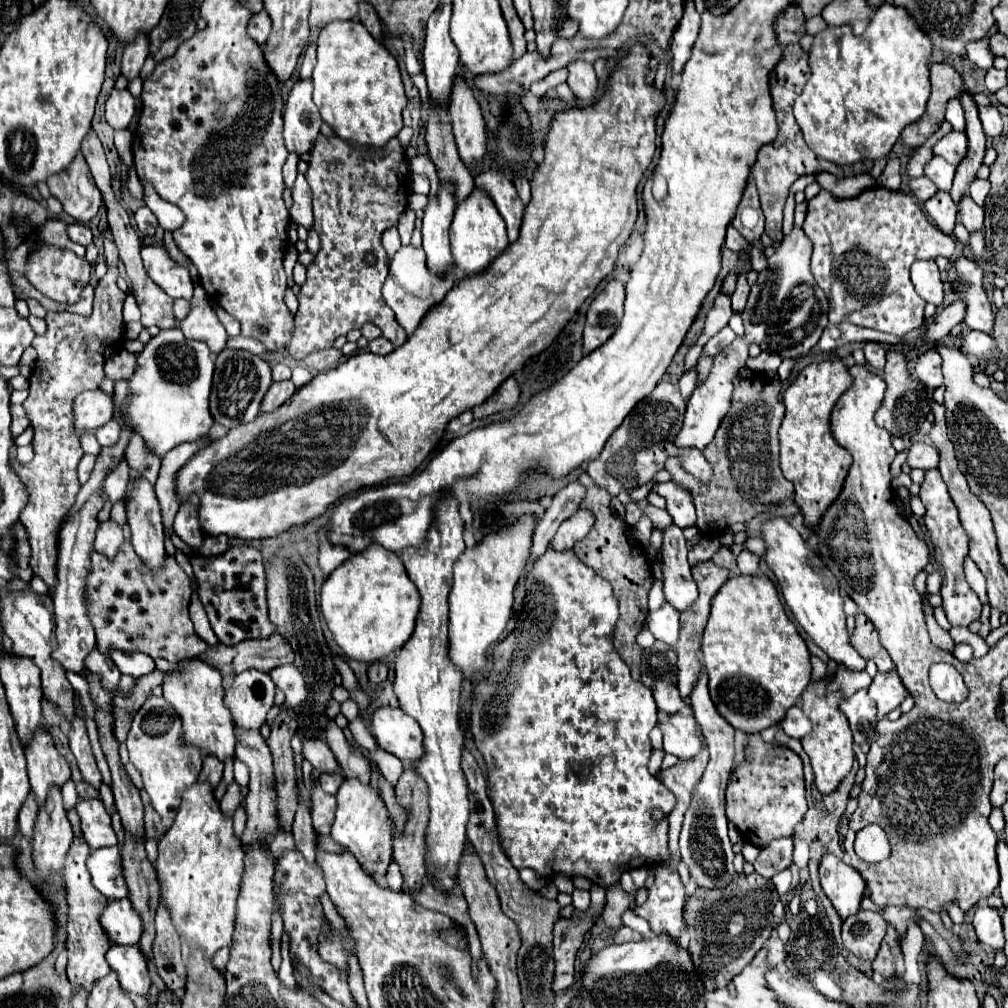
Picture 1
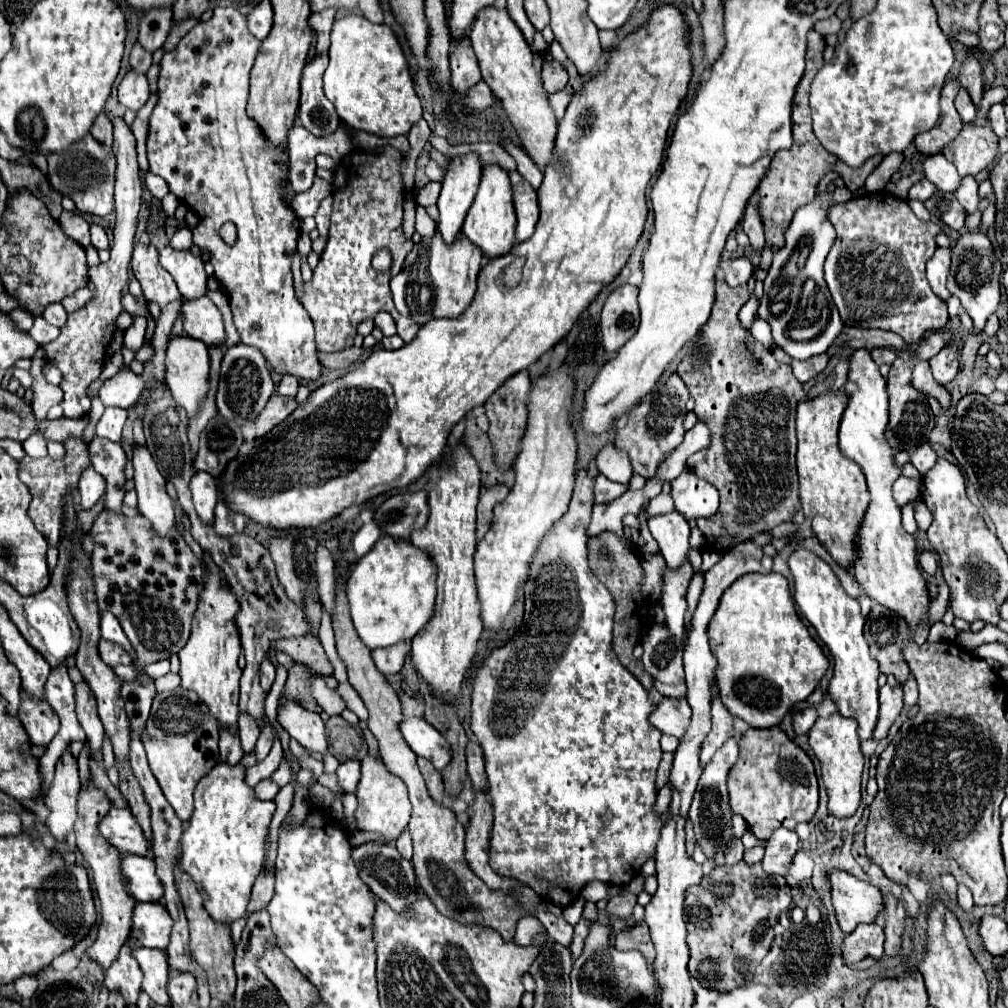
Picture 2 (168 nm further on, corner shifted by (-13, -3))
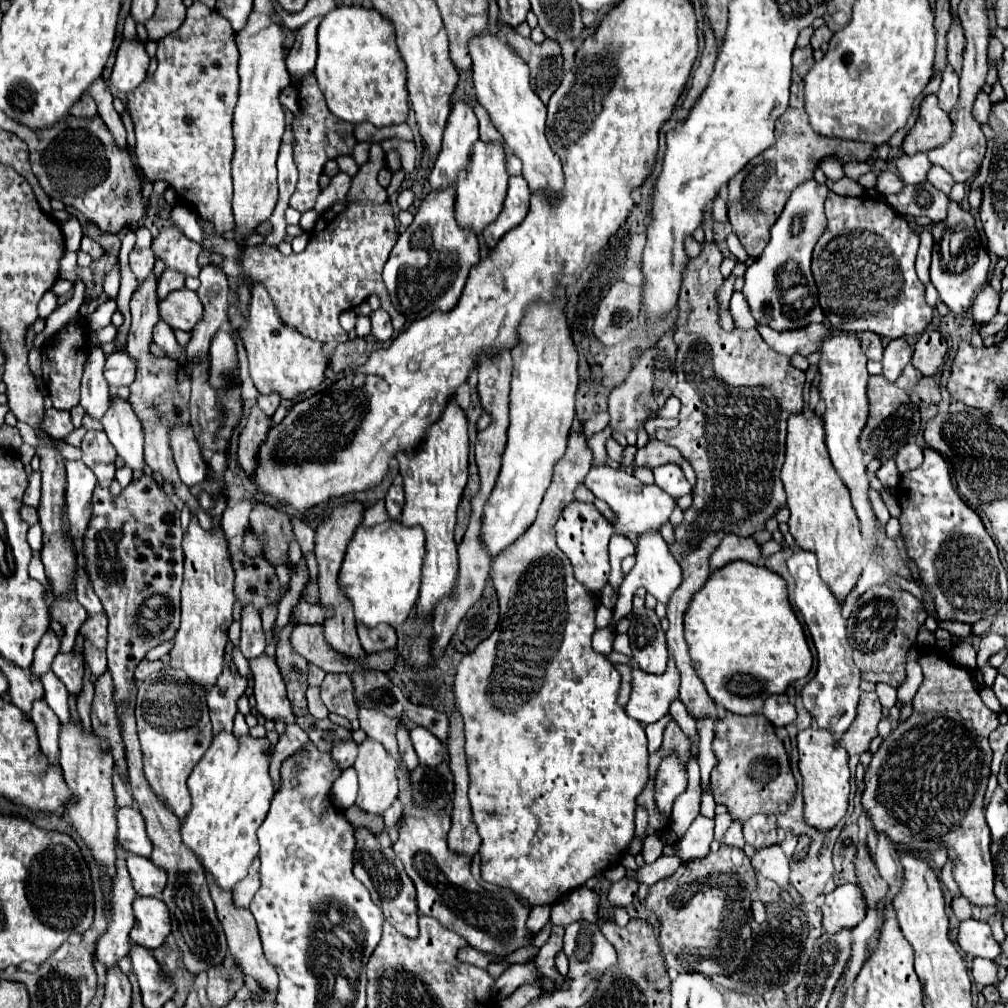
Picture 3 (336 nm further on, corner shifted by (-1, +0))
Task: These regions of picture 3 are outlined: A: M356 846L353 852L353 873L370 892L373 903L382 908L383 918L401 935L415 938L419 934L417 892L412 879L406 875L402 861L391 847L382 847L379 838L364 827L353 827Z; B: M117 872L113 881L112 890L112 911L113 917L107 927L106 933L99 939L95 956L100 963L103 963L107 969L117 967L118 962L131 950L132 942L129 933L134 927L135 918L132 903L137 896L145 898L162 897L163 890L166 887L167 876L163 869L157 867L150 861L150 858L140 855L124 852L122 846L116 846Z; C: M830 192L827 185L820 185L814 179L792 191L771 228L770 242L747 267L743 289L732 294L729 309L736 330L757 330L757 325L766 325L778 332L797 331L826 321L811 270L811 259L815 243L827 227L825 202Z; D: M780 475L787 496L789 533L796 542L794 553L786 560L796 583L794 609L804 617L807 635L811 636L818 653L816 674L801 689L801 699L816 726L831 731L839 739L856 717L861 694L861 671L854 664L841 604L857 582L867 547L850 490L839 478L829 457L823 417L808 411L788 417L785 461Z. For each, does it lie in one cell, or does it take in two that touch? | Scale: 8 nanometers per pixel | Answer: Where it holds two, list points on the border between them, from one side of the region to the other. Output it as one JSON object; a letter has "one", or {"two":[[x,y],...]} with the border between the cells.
{"A":"one","B":{"two":[[126,853],[124,858],[126,868],[133,891],[137,895]]},"C":{"two":[[740,292],[745,296],[750,313],[758,324]]},"D":{"two":[[796,548],[810,551],[815,556],[819,576],[841,603]]}}

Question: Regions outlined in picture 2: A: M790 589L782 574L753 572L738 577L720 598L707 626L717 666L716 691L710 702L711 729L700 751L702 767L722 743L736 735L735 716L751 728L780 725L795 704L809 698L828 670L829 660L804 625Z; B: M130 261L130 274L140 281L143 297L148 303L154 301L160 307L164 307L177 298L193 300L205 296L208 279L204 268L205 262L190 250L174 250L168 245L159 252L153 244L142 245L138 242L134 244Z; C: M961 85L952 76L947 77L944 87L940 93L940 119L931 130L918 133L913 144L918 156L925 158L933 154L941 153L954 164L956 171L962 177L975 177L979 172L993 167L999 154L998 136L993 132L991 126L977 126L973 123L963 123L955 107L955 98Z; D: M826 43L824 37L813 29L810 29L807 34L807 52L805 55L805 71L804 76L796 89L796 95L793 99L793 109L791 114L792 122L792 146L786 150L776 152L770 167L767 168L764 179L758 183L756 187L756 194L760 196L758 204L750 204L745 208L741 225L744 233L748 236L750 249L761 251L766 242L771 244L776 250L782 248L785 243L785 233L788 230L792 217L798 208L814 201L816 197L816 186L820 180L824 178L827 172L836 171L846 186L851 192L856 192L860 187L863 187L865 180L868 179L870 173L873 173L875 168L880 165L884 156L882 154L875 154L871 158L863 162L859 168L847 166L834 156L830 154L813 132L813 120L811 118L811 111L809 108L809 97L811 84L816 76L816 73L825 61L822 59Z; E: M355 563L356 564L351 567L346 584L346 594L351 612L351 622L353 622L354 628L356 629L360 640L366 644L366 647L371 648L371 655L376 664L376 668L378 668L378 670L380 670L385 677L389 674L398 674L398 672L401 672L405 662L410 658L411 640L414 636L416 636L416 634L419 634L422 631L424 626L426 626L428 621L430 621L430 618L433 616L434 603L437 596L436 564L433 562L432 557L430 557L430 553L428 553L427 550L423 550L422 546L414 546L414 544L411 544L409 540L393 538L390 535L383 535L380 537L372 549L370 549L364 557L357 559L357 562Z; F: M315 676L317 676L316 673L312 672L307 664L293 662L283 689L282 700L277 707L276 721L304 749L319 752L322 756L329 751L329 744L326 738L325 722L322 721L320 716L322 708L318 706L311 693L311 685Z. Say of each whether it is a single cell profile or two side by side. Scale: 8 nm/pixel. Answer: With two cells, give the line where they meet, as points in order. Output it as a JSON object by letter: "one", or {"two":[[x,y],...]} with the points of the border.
{"A":{"two":[[715,691],[718,693],[721,703],[734,716]]},"B":{"two":[[159,252],[158,261],[171,277],[181,297]]},"C":{"two":[[963,123],[955,138],[941,152]]},"D":{"two":[[757,204],[758,218],[762,224],[763,236],[766,241]]},"E":{"two":[[409,644],[398,641],[391,645],[371,649]]},"F":{"two":[[282,699],[294,699],[308,710],[319,713]]}}

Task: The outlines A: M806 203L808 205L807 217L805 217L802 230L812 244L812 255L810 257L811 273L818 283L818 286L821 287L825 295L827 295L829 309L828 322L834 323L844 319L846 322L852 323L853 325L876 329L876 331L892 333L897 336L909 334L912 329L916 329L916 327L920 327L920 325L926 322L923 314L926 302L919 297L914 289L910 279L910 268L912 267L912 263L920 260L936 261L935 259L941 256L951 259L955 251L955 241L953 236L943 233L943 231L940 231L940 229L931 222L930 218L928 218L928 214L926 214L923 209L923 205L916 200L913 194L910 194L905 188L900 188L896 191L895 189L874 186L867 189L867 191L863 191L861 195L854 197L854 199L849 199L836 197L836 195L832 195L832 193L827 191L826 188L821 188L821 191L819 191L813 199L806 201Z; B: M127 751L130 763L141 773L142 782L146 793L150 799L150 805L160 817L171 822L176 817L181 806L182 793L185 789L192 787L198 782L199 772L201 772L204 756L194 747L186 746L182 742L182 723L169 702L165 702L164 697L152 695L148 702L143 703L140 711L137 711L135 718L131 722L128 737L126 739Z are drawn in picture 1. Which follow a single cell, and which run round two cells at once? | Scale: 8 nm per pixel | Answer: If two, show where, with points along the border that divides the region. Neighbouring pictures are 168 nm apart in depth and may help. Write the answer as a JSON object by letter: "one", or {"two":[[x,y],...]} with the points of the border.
{"A":"one","B":"one"}

